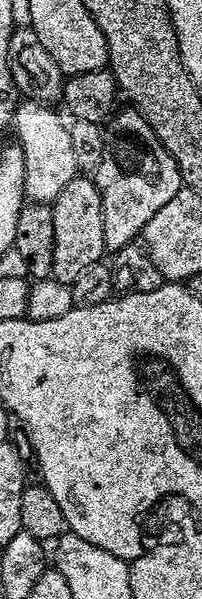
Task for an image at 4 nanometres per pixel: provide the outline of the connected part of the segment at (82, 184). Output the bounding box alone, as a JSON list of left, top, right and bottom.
[50,176,105,282]

